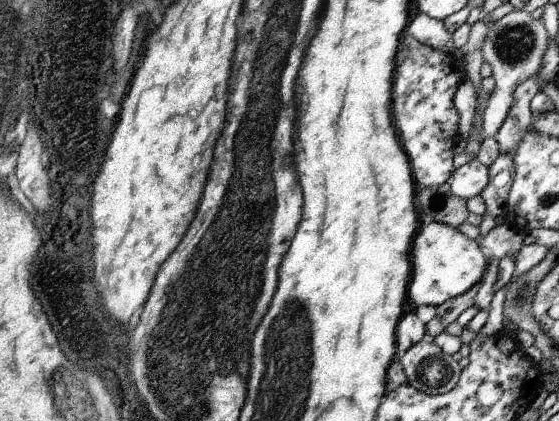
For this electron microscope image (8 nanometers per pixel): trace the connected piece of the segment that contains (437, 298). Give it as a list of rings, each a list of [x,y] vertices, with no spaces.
[[[428,223],[420,227],[420,233],[416,235],[416,241],[412,243],[412,283],[408,285],[408,299],[414,309],[418,307],[438,307],[446,303],[448,299],[454,299],[456,295],[462,295],[472,285],[476,285],[488,267],[488,255],[482,247],[478,247],[472,239],[464,237],[458,229],[452,229],[450,225],[442,223]]]

